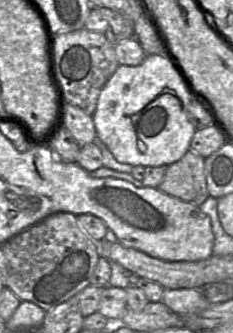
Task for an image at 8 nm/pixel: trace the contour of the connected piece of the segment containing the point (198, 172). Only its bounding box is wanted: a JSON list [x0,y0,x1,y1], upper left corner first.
[158,150,209,207]

